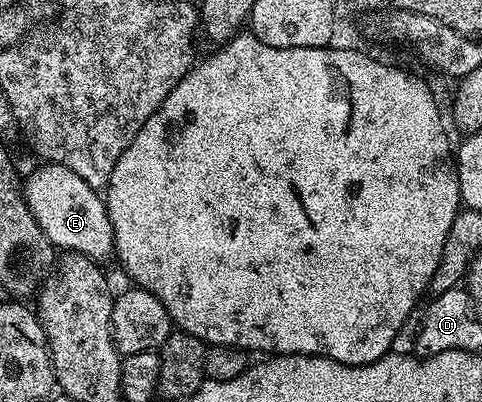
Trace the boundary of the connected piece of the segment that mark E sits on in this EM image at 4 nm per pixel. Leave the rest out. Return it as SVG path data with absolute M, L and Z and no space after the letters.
M62 164L40 165L29 177L24 177L25 201L39 226L42 237L50 240L57 248L65 248L66 253L88 256L94 262L101 262L104 256L112 257L113 231L109 228L109 215L105 201L98 189L92 188L79 174L67 170Z

